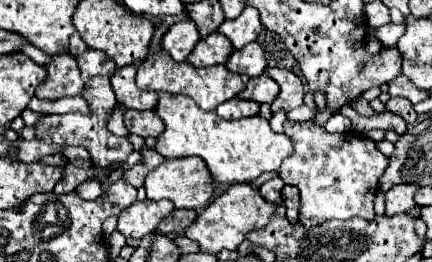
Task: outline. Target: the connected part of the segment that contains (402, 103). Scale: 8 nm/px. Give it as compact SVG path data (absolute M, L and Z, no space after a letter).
M390 97L390 101L386 103L386 109L390 113L396 113L400 115L408 125L412 125L416 121L416 111L412 109L412 103L404 97Z

